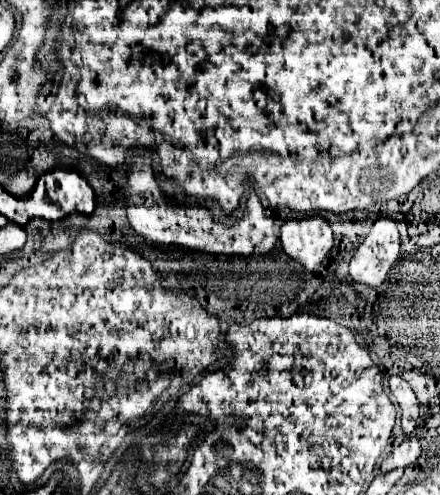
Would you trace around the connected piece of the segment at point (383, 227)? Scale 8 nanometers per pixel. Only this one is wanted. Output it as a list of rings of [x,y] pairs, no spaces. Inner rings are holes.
[[[378,218],[350,260],[350,278],[378,286],[400,256],[400,232],[392,218]]]

